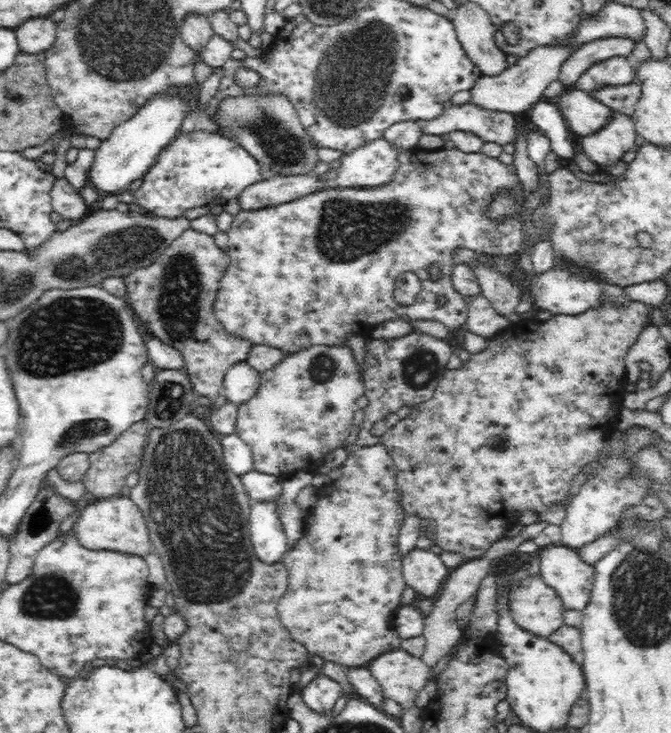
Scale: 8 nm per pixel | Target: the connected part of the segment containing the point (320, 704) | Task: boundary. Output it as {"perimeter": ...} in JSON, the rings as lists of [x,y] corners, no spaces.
{"perimeter":[[[323,675],[312,680],[312,682],[304,688],[301,695],[304,703],[318,714],[322,711],[333,710],[338,698],[344,696],[341,684]]]}

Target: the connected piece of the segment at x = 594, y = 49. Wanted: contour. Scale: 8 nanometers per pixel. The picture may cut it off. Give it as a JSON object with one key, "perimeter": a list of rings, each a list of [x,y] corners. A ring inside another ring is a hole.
{"perimeter":[[[624,37],[598,38],[598,41],[586,42],[586,45],[578,46],[577,50],[562,62],[556,81],[566,87],[574,85],[579,76],[594,63],[612,56],[630,57],[634,44],[634,40]]]}

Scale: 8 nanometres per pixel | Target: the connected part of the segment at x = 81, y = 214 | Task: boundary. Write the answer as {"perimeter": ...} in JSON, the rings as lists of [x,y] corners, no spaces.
{"perimeter":[[[65,177],[58,178],[54,182],[50,197],[53,212],[62,216],[62,219],[82,220],[89,214],[89,208],[86,206],[85,201]]]}

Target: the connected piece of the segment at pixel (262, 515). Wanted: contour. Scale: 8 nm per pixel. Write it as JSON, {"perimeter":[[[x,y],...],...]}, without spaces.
{"perimeter":[[[253,502],[248,517],[250,542],[260,561],[281,562],[283,554],[289,548],[287,534],[282,521],[276,514],[276,502]]]}

